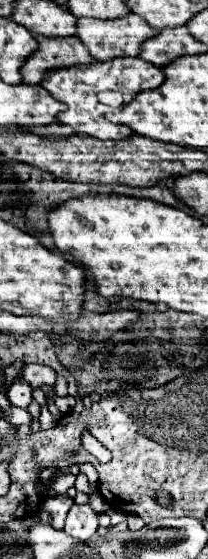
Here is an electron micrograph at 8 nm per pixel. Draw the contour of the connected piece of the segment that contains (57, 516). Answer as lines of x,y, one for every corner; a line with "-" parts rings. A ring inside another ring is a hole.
56,495
56,497
48,497
46,501
42,501
42,507
50,513
50,521
52,521
54,529
60,531
64,527
64,519
66,519
66,513
72,503
74,501
66,495

